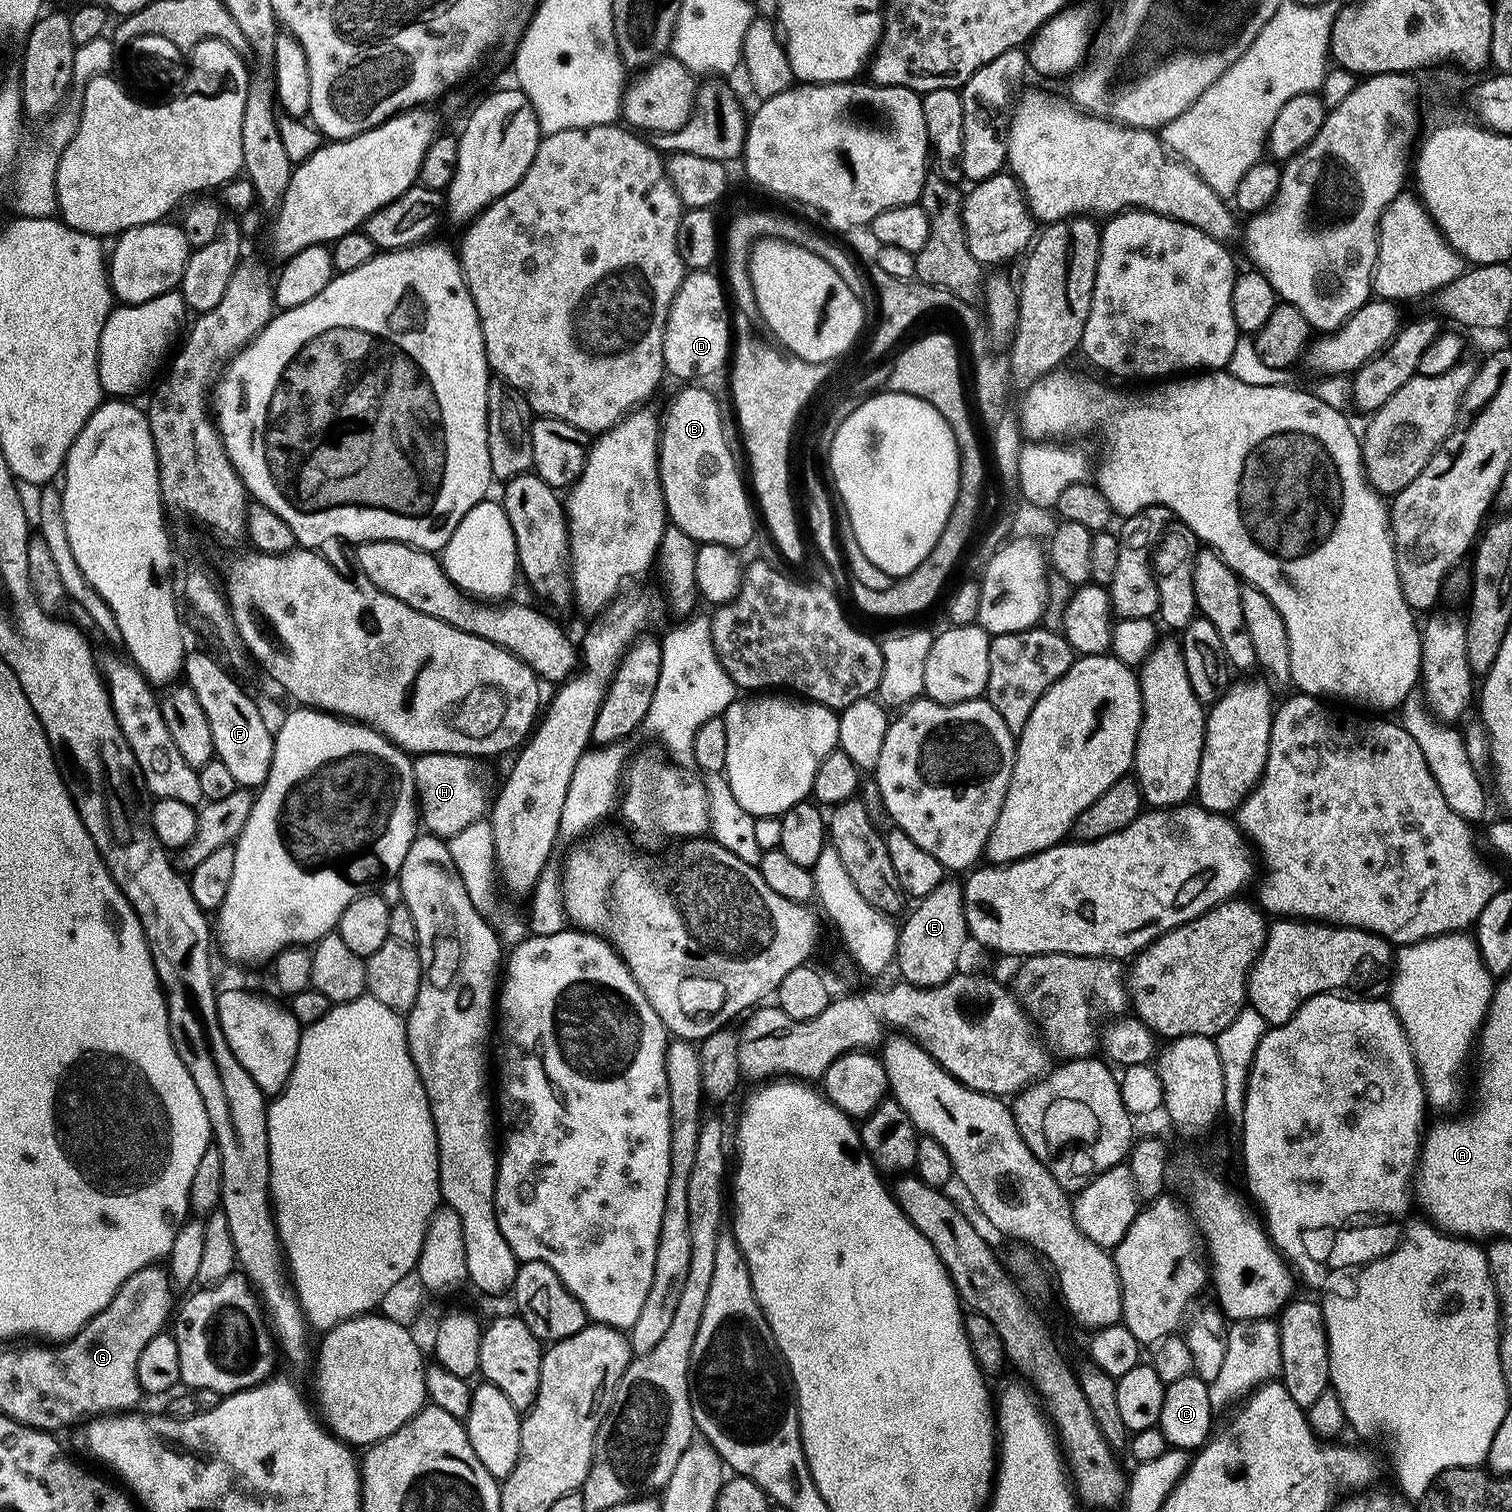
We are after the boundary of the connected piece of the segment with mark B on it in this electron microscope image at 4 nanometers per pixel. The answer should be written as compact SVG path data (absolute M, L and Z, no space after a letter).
M704 388L682 389L669 402L668 413L663 413L660 425L660 480L669 521L689 535L697 545L721 544L740 550L743 544L751 542L756 524L752 521L754 508L750 503L750 492L745 477L743 480L736 469L736 460L732 457L732 448L724 433L724 420L720 417L720 404Z

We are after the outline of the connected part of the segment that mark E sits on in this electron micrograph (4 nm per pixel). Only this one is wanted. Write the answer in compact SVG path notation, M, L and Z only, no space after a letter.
M959 879L941 880L930 894L915 901L916 909L899 925L895 967L900 967L903 983L916 988L937 988L952 976L957 975L960 955L964 952L964 943L970 937L964 913L964 886Z

